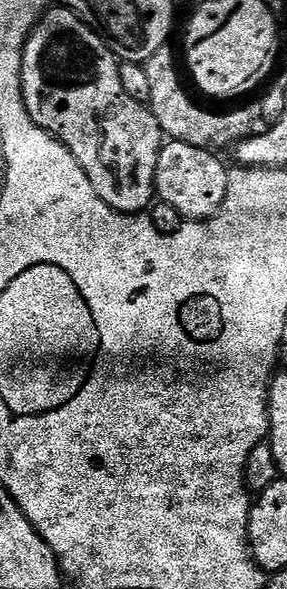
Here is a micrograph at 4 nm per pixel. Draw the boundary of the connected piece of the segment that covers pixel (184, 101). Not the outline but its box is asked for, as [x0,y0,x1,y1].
[144,45,262,151]

